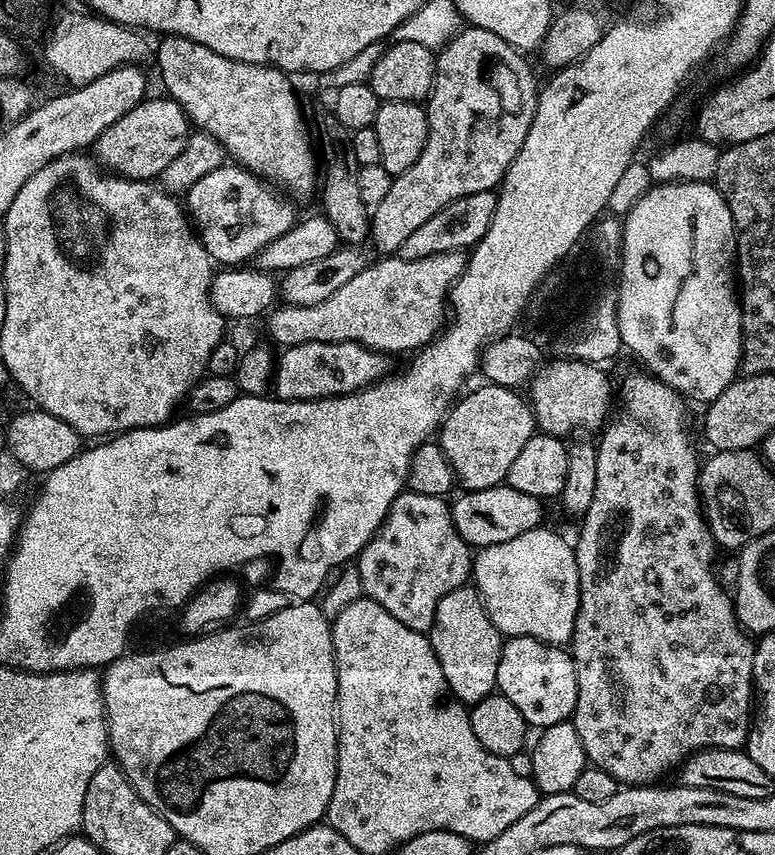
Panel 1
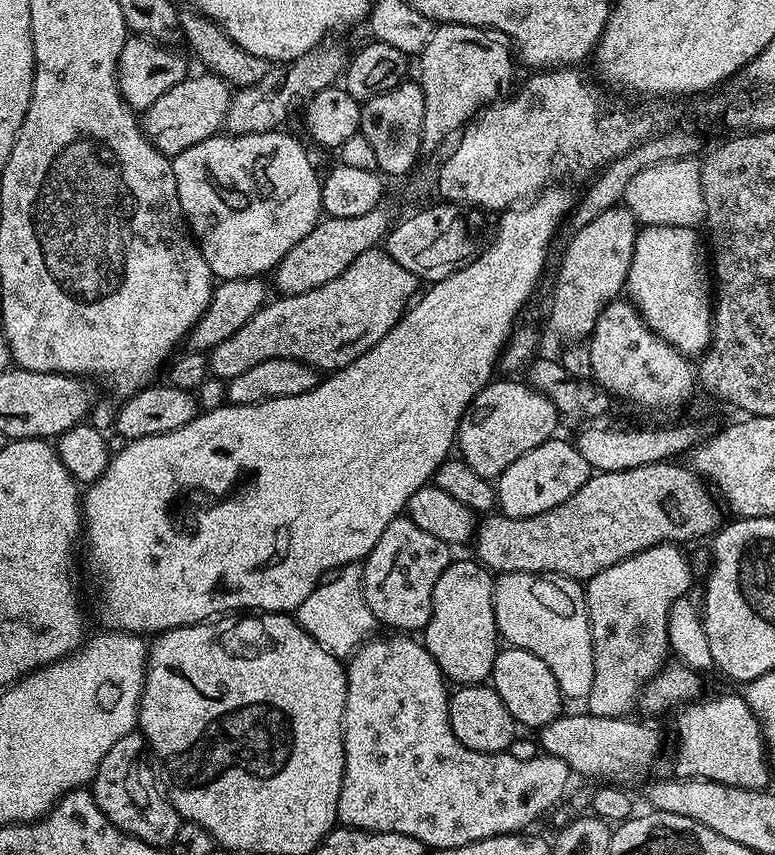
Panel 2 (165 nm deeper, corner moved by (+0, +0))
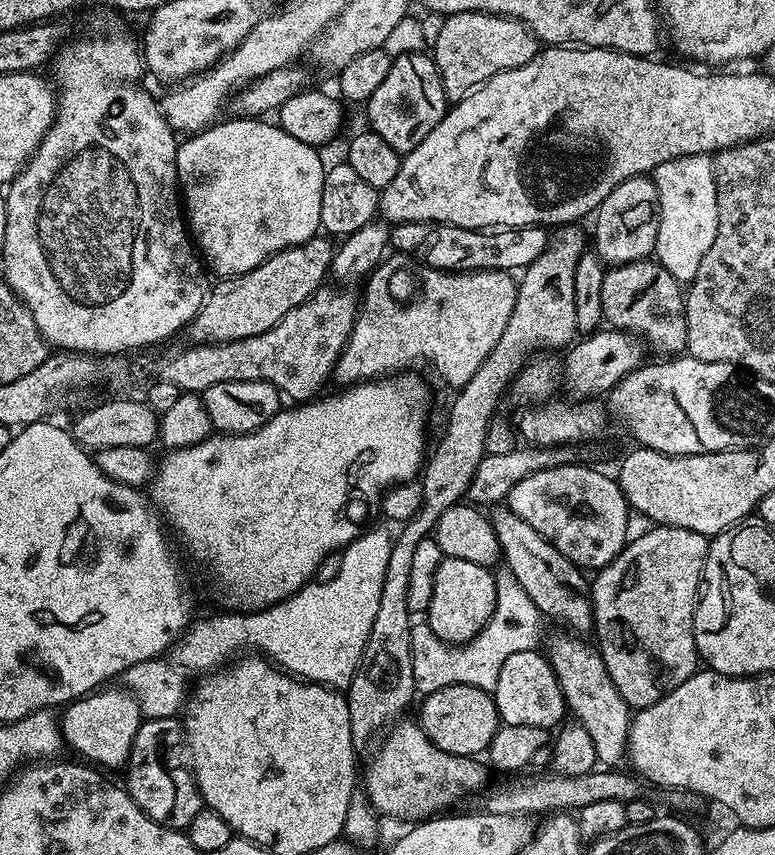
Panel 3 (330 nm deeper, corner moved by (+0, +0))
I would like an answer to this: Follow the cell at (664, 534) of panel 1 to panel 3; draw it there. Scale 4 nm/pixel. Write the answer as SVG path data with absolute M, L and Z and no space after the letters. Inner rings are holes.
M655 259L635 260L609 267L602 282L602 314L617 332L629 332L649 349L672 358L688 347L685 289ZM612 323L612 324L611 324ZM652 347L652 348L651 348Z

